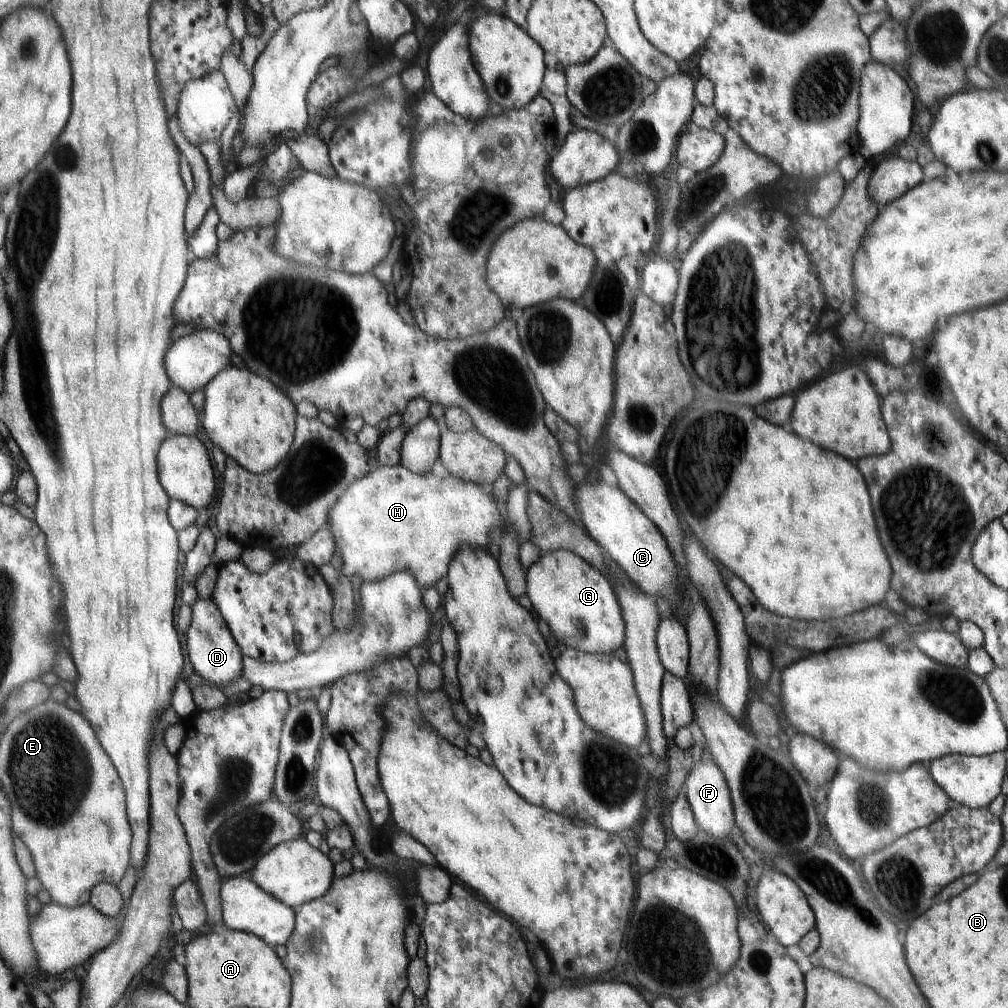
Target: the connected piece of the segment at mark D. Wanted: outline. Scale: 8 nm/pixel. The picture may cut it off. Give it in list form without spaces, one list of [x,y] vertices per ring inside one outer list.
[[[212,597],[198,599],[193,606],[193,613],[192,628],[188,631],[188,651],[195,670],[214,685],[236,681],[241,677],[243,658],[221,606]]]

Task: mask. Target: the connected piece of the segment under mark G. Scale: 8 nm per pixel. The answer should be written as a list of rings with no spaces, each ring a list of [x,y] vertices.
[[[558,549],[541,553],[538,560],[527,570],[527,596],[534,602],[534,612],[550,627],[554,640],[562,640],[567,648],[585,653],[612,655],[625,642],[625,617],[613,583],[605,573],[590,565],[577,553]]]

